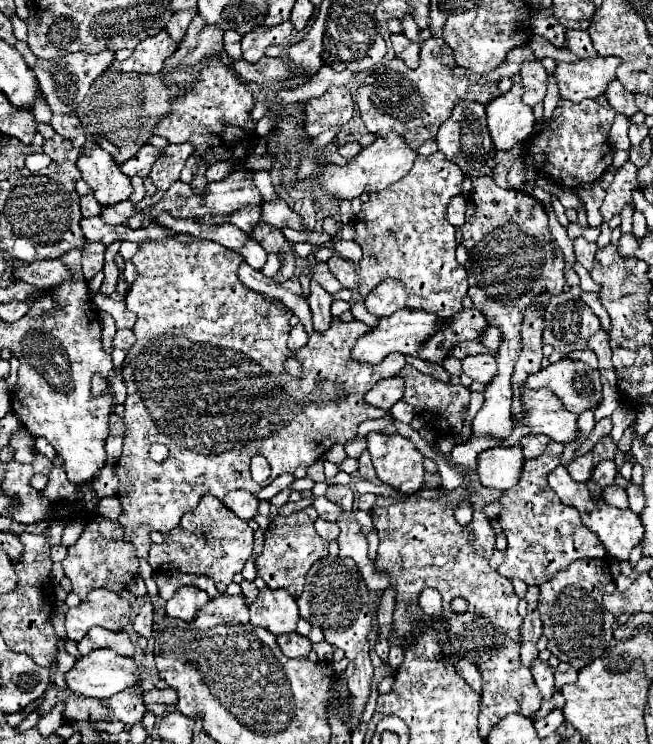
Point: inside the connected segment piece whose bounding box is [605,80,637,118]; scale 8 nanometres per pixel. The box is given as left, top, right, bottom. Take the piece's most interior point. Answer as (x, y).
(619, 98)

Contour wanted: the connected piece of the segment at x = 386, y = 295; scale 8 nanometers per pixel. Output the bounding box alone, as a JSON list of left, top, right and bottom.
[365,280,407,318]

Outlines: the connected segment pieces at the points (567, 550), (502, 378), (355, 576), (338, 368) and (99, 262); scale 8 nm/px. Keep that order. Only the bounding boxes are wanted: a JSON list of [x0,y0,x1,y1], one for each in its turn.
[[497,440,607,586],[449,176,567,470],[297,556,373,728],[115,236,405,560],[83,242,105,280]]

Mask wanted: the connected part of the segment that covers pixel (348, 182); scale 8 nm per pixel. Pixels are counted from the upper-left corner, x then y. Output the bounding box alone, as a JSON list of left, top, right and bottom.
[317,132,417,200]

